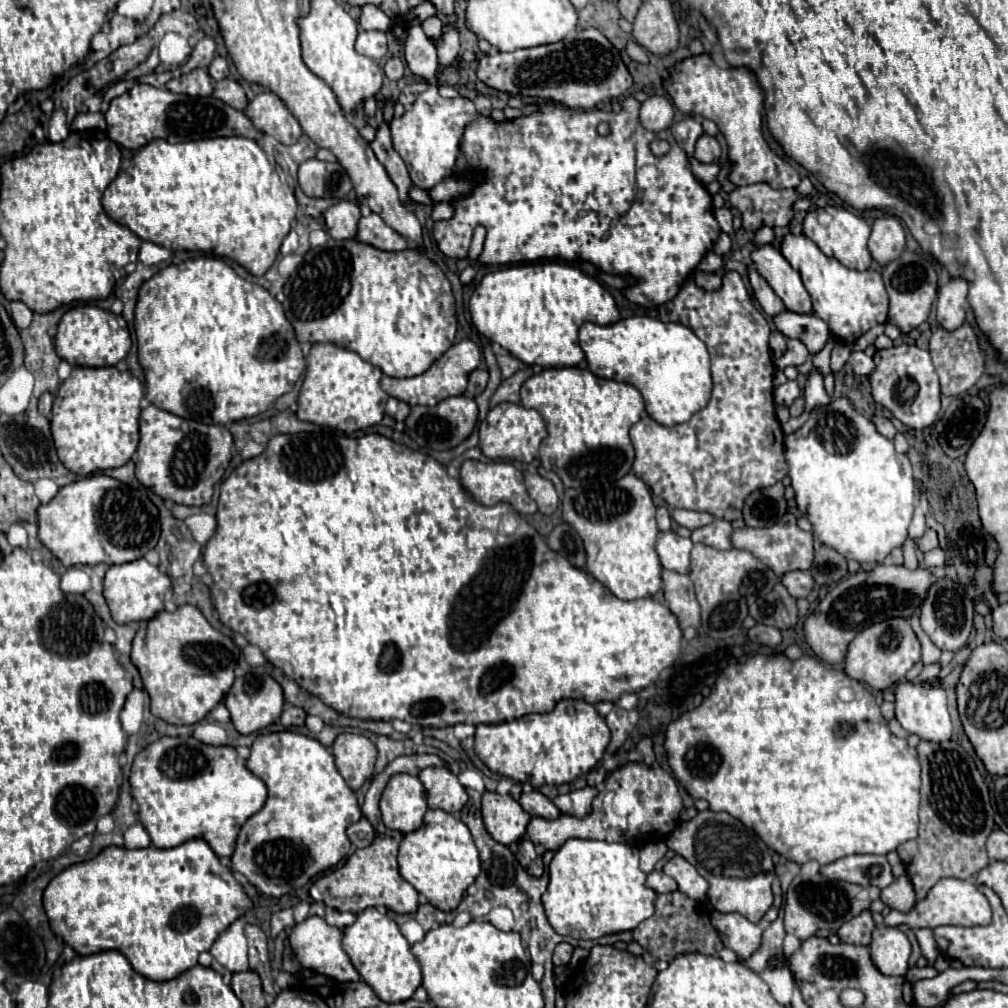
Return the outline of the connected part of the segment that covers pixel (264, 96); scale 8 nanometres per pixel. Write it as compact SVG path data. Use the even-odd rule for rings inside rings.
M274 92L258 94L246 106L246 116L258 132L274 136L280 144L294 144L302 136L300 122Z

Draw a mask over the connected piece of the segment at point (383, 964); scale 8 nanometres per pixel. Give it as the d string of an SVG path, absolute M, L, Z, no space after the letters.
M366 908L358 914L356 922L344 928L342 946L352 962L352 966L358 970L362 980L372 986L372 990L382 998L384 1002L404 1002L412 998L416 988L422 984L420 964L410 952L408 940L402 936L398 924L380 914L376 908Z

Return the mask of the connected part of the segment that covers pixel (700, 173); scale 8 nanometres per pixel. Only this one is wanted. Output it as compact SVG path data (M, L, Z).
M688 156L688 162L692 166L692 172L694 176L702 182L702 184L708 184L708 182L714 182L718 172L720 172L720 164L702 164L698 162L694 156Z

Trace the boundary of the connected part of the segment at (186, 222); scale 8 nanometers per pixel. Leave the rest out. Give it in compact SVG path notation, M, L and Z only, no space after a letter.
M242 136L206 138L180 144L154 140L140 148L130 160L130 166L110 182L102 196L102 206L112 220L128 226L142 240L160 244L171 251L206 252L230 258L244 266L252 276L262 276L274 264L280 244L290 232L296 216L294 189L282 185L262 148L254 140Z

